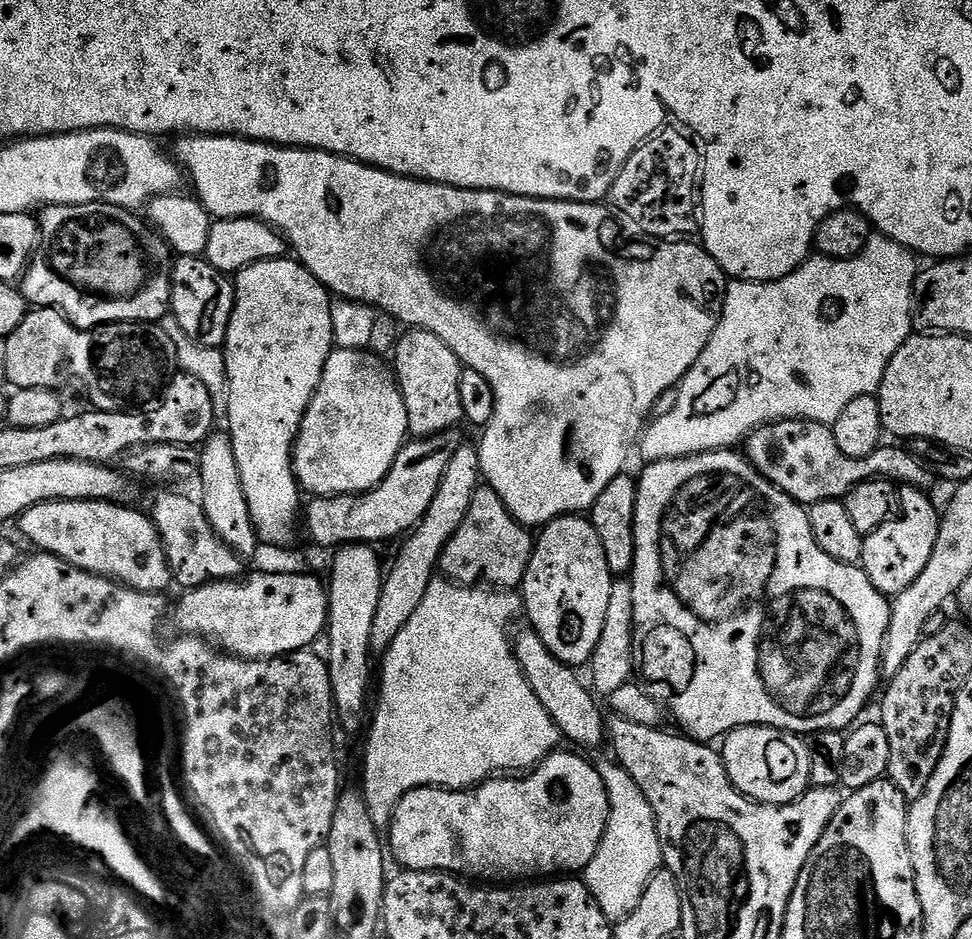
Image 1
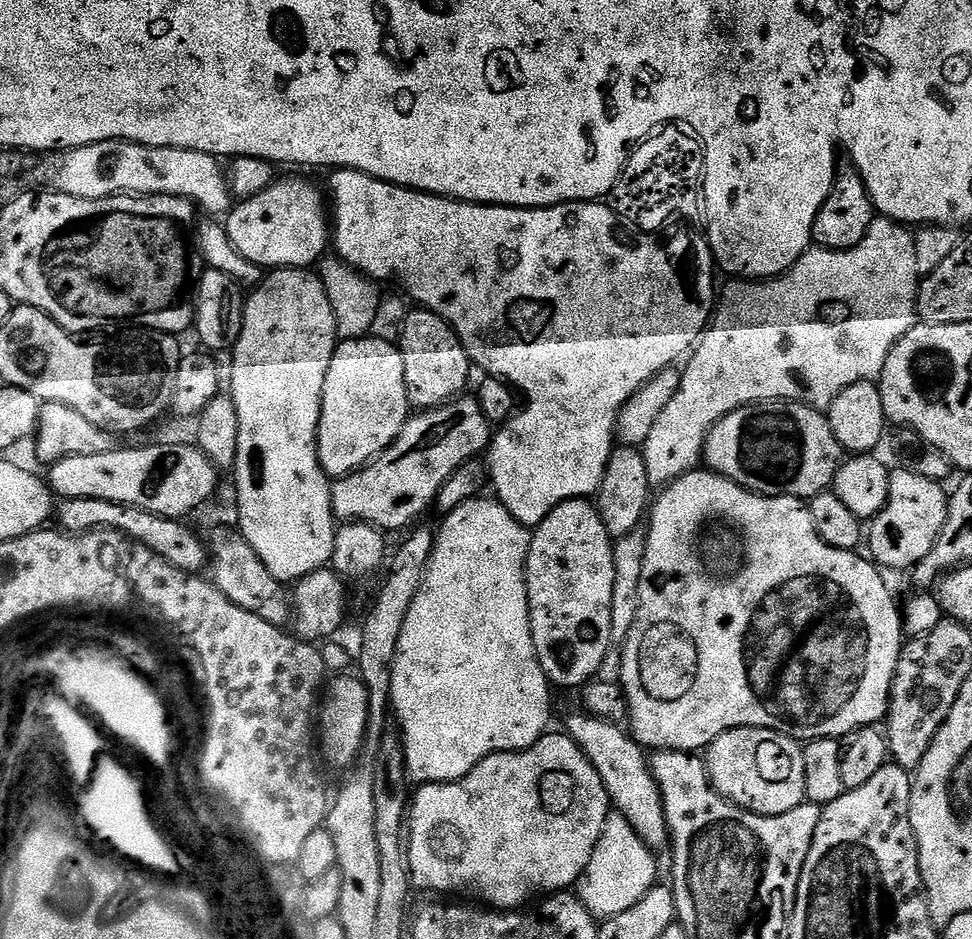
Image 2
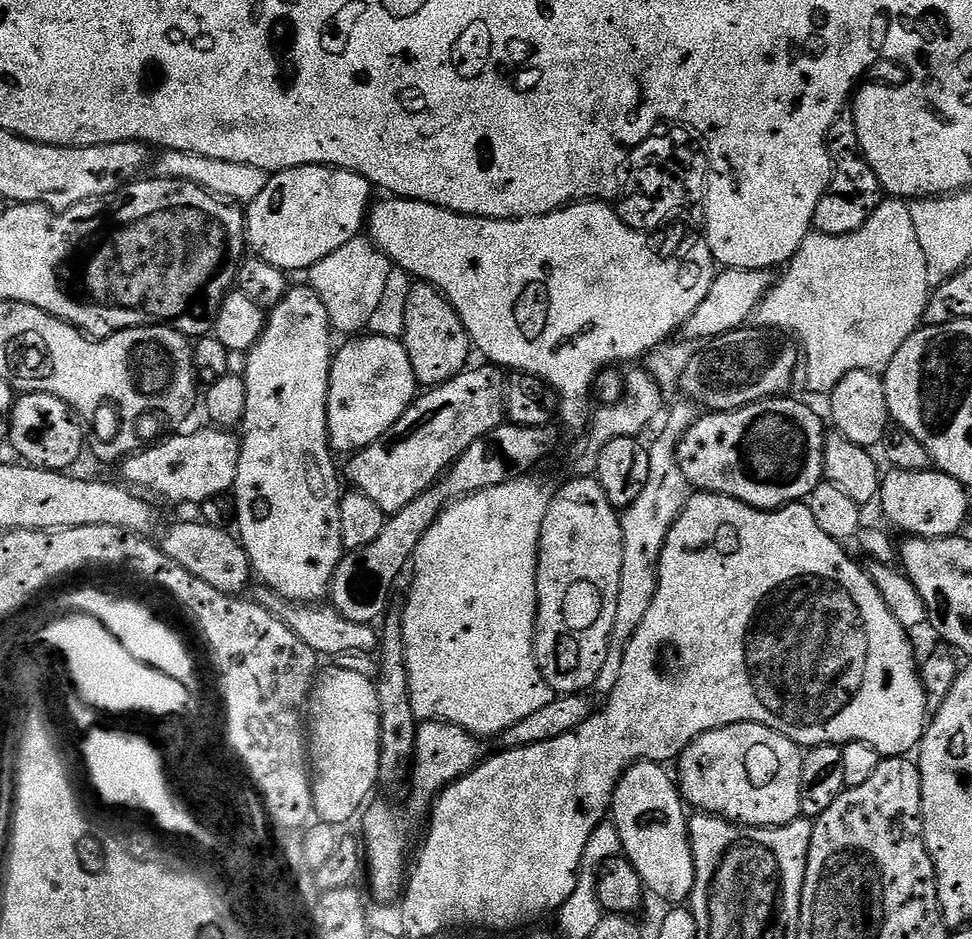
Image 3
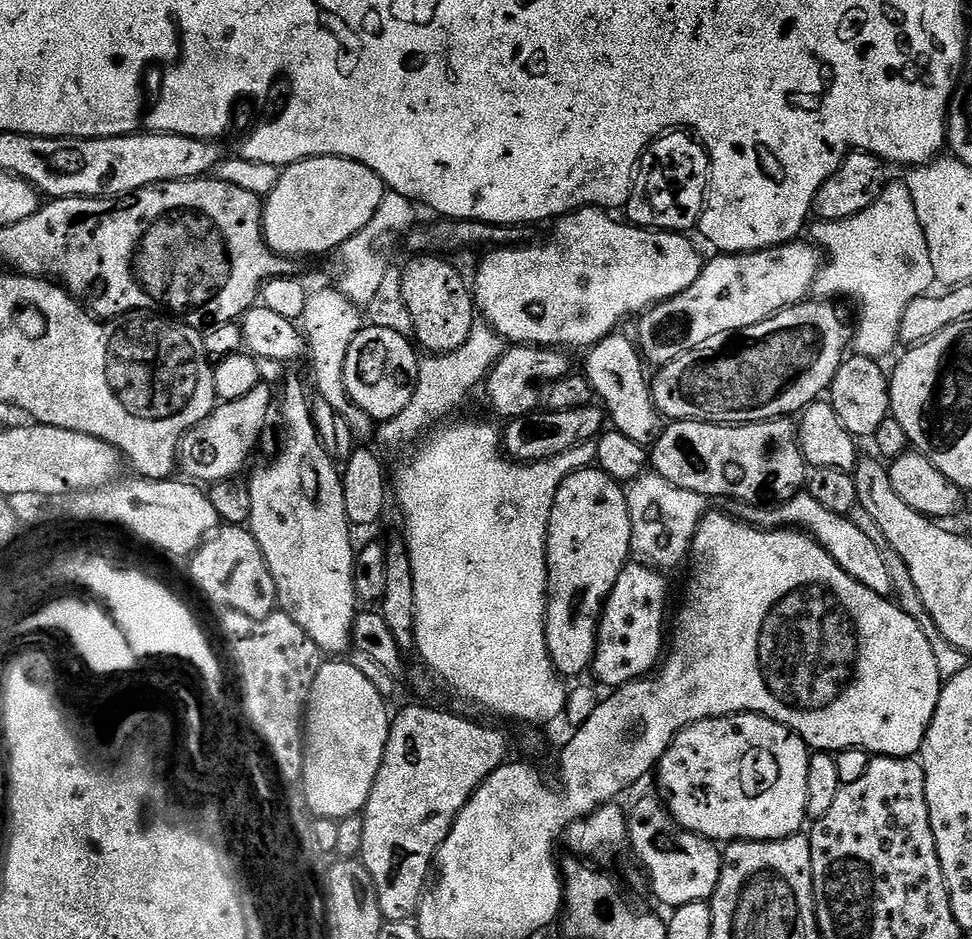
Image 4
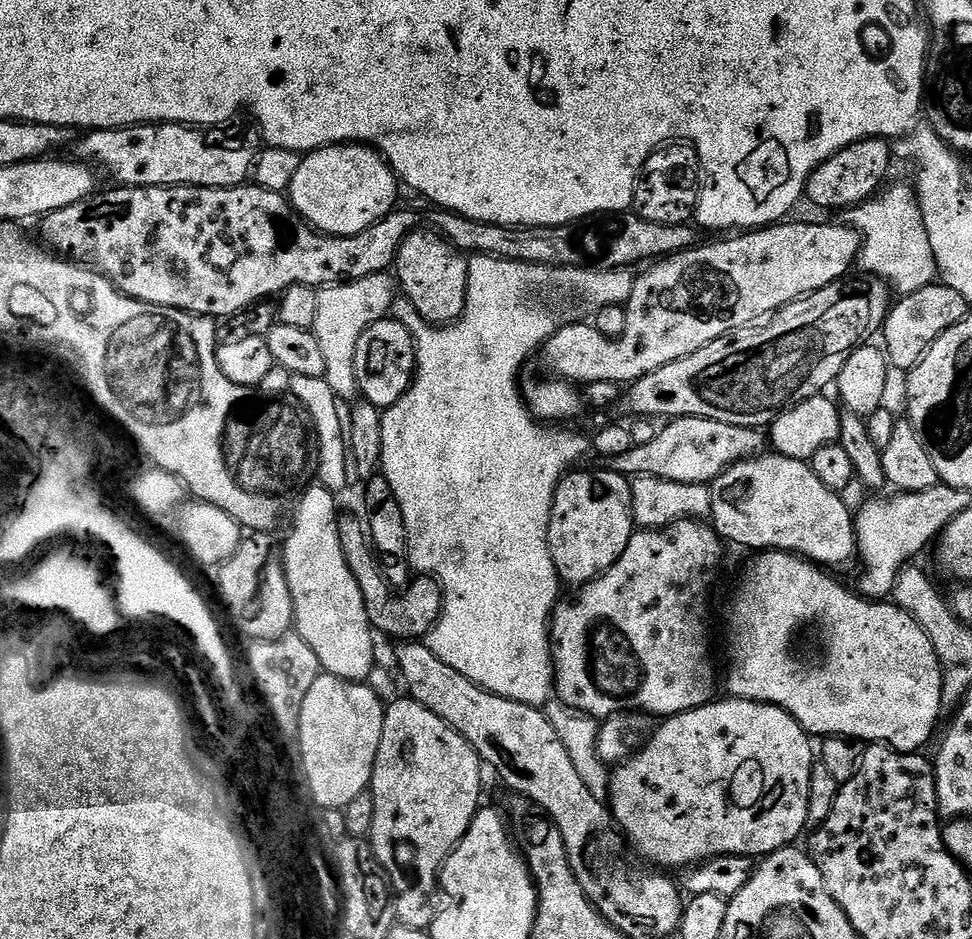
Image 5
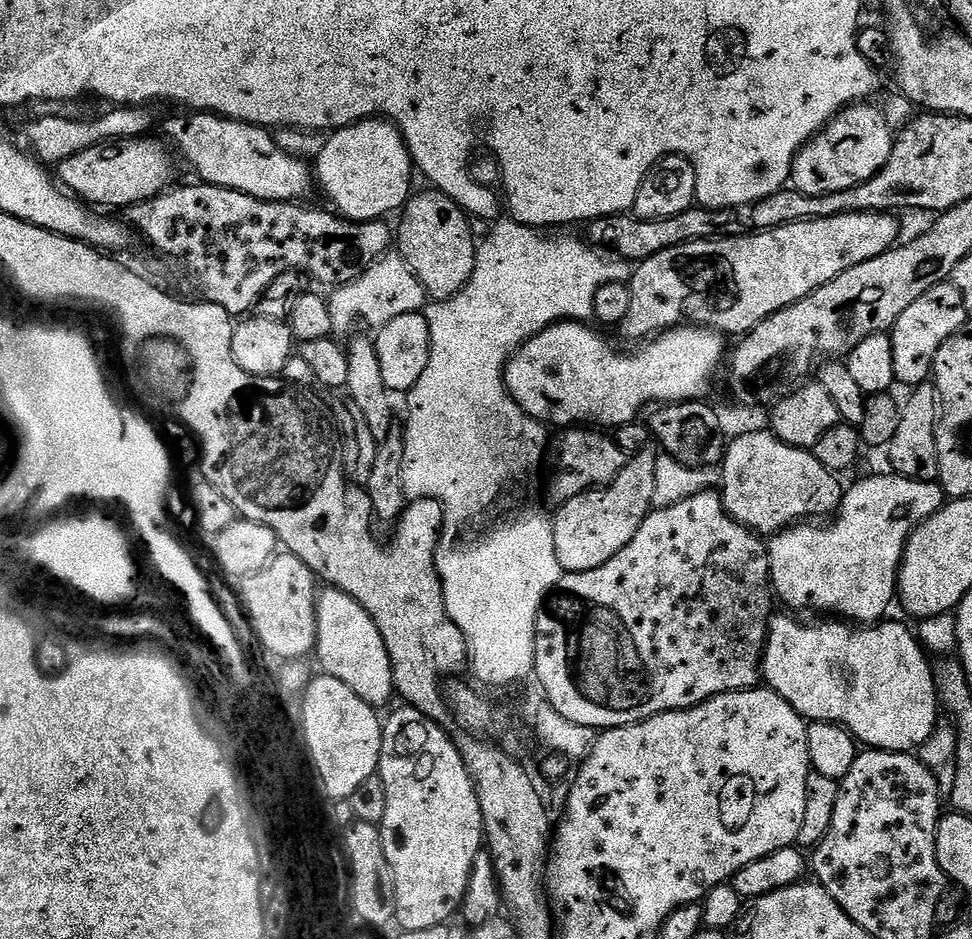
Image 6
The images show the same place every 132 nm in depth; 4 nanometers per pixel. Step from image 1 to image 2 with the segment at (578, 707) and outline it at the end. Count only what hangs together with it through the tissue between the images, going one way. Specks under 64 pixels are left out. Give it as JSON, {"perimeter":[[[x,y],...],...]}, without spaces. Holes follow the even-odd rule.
{"perimeter":[[[577,710],[562,725],[562,728],[567,736],[584,751],[594,770],[598,770],[604,789],[608,791],[611,807],[623,814],[626,822],[630,822],[630,826],[634,826],[638,838],[642,838],[642,842],[646,842],[648,848],[667,849],[670,837],[664,803],[658,782],[652,777],[650,760],[645,749],[641,748],[621,725],[600,720],[597,716],[590,716],[583,710]]]}

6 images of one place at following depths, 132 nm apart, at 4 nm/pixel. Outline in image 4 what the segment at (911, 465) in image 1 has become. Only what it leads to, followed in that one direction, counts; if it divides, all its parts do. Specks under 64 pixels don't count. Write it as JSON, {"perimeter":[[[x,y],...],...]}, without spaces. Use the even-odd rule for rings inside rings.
{"perimeter":[[[781,418],[779,420],[763,420],[762,422],[754,422],[753,424],[707,424],[706,422],[702,422],[701,420],[677,420],[675,422],[669,423],[667,427],[665,427],[664,431],[661,432],[660,436],[656,439],[656,443],[651,445],[650,468],[651,471],[657,472],[657,474],[659,474],[662,478],[666,478],[666,482],[670,482],[671,484],[678,486],[682,490],[690,490],[694,494],[702,494],[706,498],[713,498],[712,496],[729,496],[729,498],[732,500],[745,500],[743,503],[748,506],[756,506],[761,502],[768,502],[764,500],[776,500],[772,502],[783,502],[785,500],[792,499],[792,497],[794,496],[801,495],[802,489],[806,484],[806,477],[810,471],[808,465],[804,463],[804,455],[802,454],[802,450],[800,449],[800,437],[798,435],[797,425],[788,418]]]}

